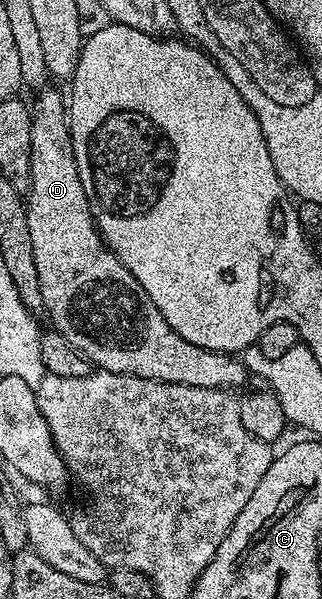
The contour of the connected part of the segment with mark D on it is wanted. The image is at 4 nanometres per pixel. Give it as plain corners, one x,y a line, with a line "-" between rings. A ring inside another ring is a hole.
43,89
37,92
38,104
33,104
32,114
32,173
26,204
28,237
32,237
32,256
35,261
39,289
43,297
42,306
50,314
53,330
59,331
78,352
86,356
95,368
114,374
130,374
145,379
155,379
176,385
193,387
220,387
235,389
248,380
246,366
241,358
230,353
209,351
197,347
177,335
164,321
156,305
144,293
144,289
132,277
132,273
119,261
102,238
98,224
94,222
84,185
80,185
81,173
76,169
74,146
70,140
68,107
64,95
58,91

